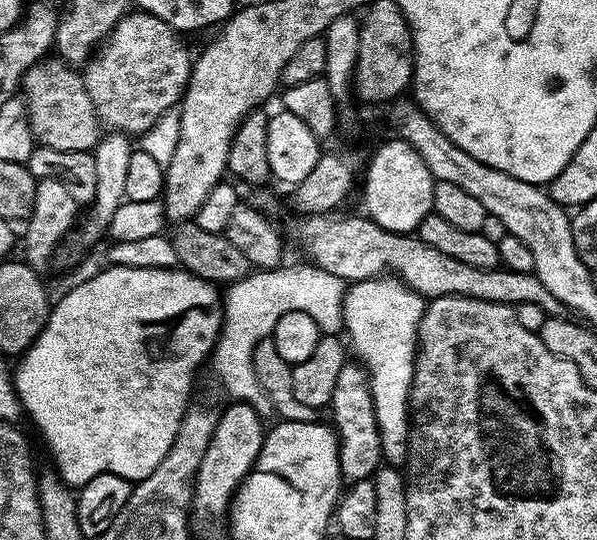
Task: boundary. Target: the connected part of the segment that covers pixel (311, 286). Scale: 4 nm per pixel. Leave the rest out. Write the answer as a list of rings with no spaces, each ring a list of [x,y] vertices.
[[[283,264],[276,270],[254,270],[238,282],[229,283],[224,294],[222,308],[222,333],[214,346],[212,366],[214,374],[222,381],[228,399],[246,402],[256,413],[266,416],[271,413],[269,397],[253,368],[253,352],[258,341],[269,338],[276,328],[276,320],[284,312],[303,310],[316,320],[322,334],[338,334],[343,329],[342,305],[346,299],[347,283],[340,276],[321,270],[316,265],[289,266]]]

